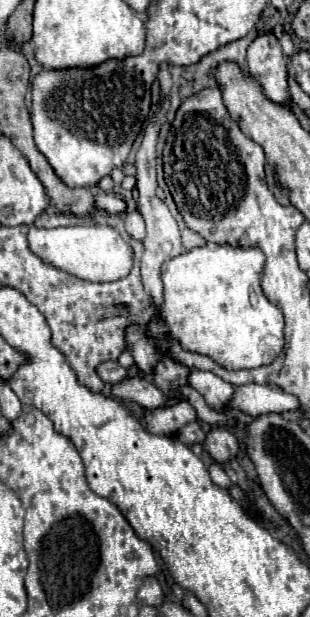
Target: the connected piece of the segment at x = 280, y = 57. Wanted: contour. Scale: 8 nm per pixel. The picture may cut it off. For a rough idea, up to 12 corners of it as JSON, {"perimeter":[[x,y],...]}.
{"perimeter":[[274,34],[248,46],[248,70],[268,100],[290,106],[288,68]]}

